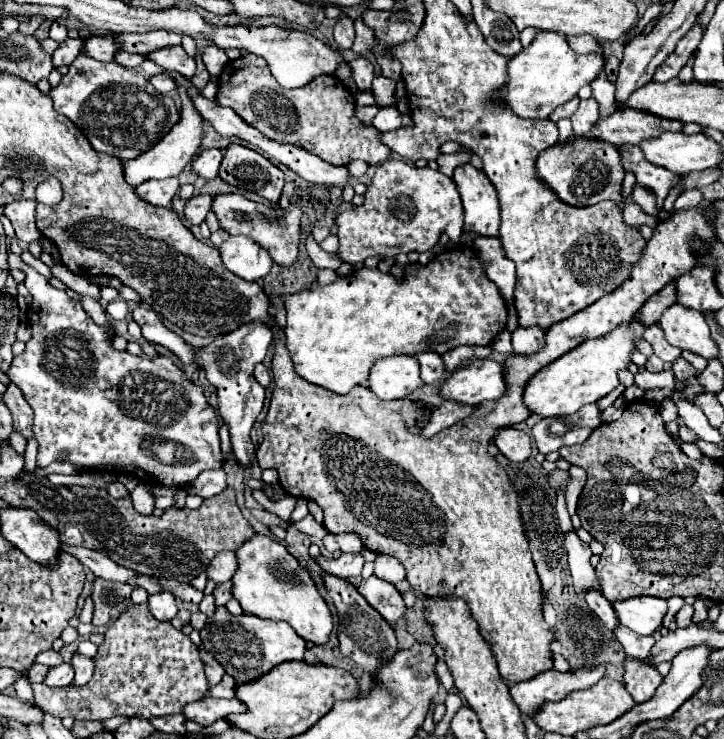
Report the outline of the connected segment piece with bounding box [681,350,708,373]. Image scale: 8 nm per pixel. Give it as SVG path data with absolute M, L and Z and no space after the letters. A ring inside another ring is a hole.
M682 351L681 354L699 373L701 373L707 366L707 360L702 356L694 354L690 351Z

